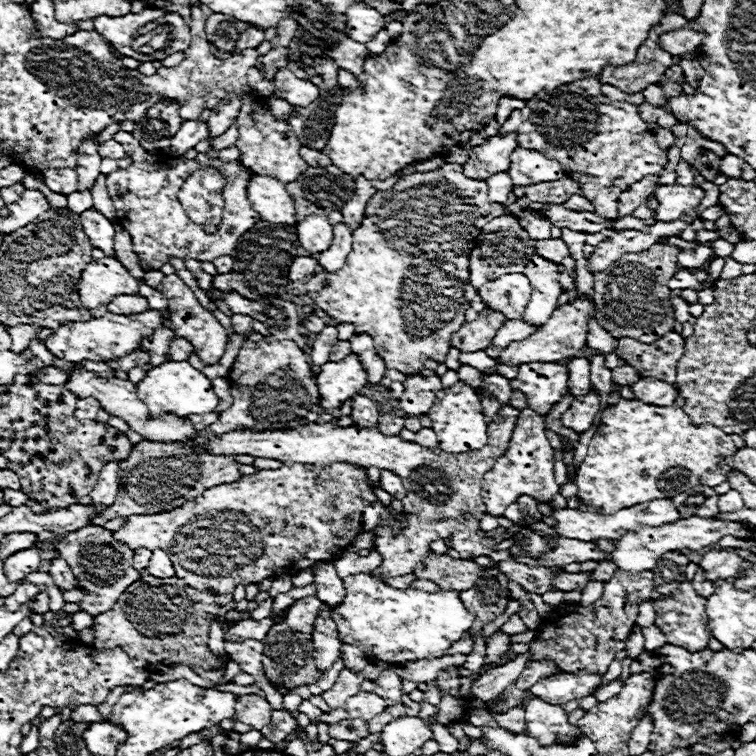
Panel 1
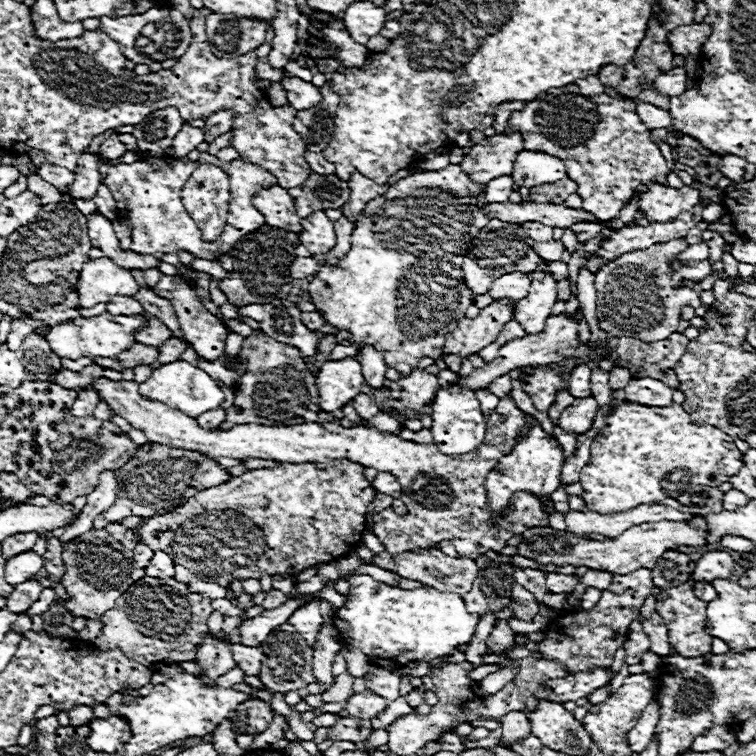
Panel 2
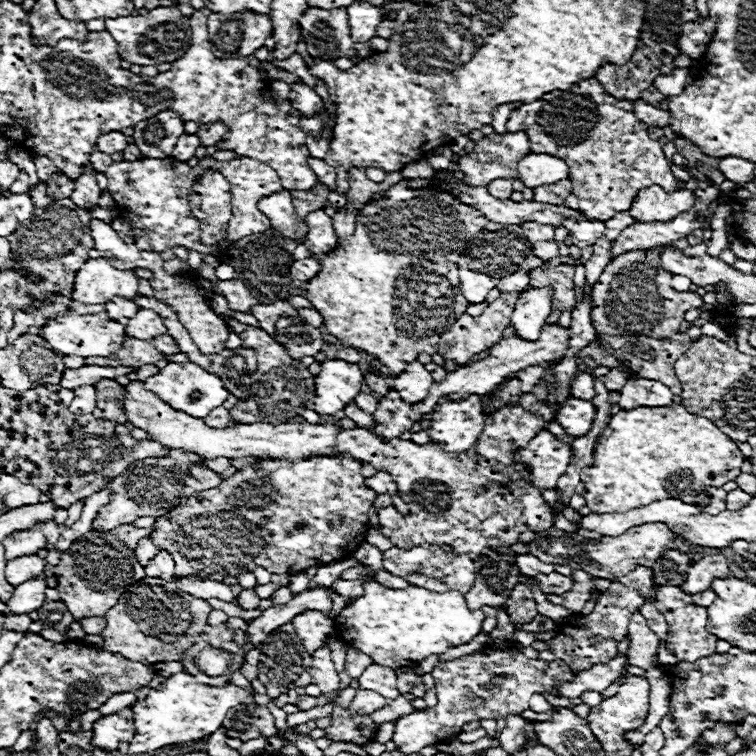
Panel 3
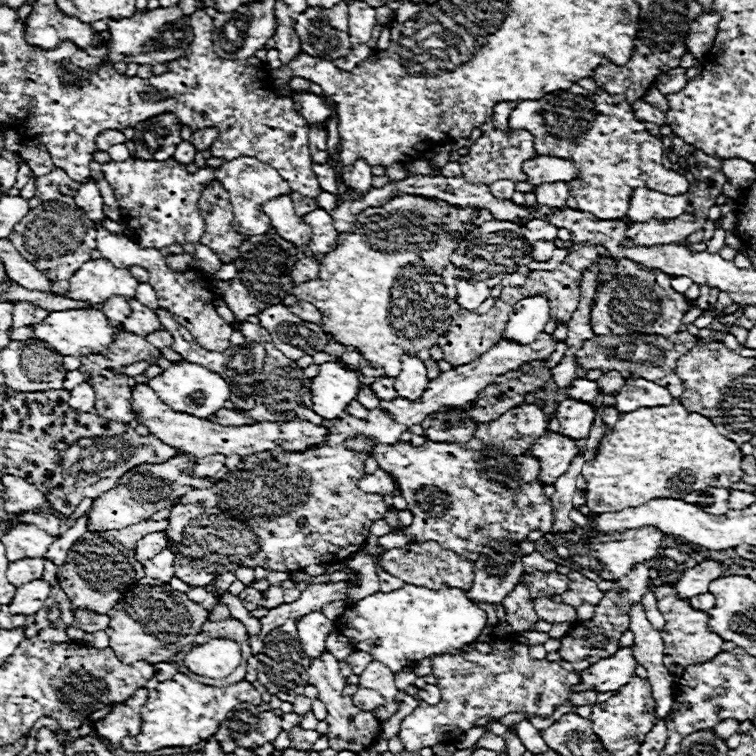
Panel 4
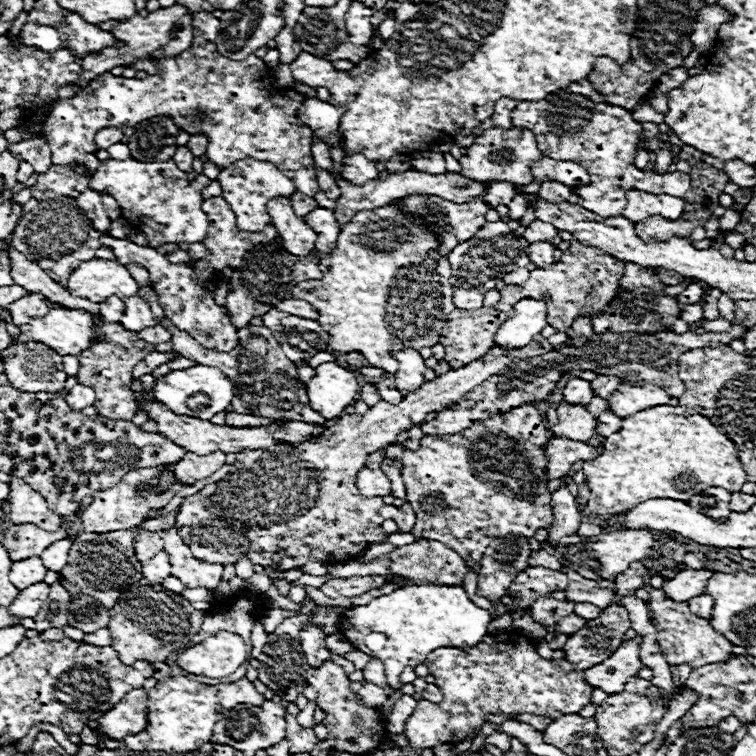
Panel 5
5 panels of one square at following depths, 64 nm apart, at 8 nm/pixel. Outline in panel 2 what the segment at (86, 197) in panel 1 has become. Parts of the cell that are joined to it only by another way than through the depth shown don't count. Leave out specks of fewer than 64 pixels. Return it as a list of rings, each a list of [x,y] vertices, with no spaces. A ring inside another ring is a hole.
[[[70,196],[70,202],[73,203],[84,215],[99,214],[97,206],[93,200],[74,199]]]

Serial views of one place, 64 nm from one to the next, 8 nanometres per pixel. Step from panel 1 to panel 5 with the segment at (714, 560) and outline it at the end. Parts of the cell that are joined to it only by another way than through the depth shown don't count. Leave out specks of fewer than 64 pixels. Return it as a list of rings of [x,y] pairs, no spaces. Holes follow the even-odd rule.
[[[682,570],[676,574],[676,578],[664,582],[666,594],[674,598],[676,602],[688,602],[690,598],[696,598],[706,592],[706,582],[714,576],[714,570]]]

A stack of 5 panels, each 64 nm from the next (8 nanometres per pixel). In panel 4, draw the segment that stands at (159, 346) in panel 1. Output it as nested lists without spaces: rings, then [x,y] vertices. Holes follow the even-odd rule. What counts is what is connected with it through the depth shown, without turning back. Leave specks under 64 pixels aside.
[[[128,298],[128,302],[130,302],[130,308],[134,310],[134,314],[130,314],[130,318],[126,318],[126,322],[122,322],[122,328],[126,332],[132,332],[136,336],[148,336],[150,332],[164,328],[160,324],[158,316],[154,314],[154,310],[140,304],[136,298]]]

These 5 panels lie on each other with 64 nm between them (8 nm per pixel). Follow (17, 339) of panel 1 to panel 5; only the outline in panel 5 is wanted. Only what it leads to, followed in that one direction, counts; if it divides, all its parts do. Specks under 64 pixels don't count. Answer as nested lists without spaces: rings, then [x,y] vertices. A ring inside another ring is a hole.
[[[30,294],[30,296],[24,296],[16,302],[12,302],[8,306],[10,314],[12,314],[12,322],[14,326],[22,326],[22,324],[30,324],[34,318],[42,318],[46,316],[48,308],[46,304],[42,302],[42,296],[40,294]]]

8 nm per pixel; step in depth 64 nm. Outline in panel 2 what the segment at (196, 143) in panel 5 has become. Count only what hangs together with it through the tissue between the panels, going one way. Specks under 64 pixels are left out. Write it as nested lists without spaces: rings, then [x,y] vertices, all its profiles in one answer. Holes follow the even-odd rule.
[[[218,110],[214,112],[204,126],[204,134],[206,134],[206,142],[212,142],[216,136],[228,132],[232,128],[232,110]]]

